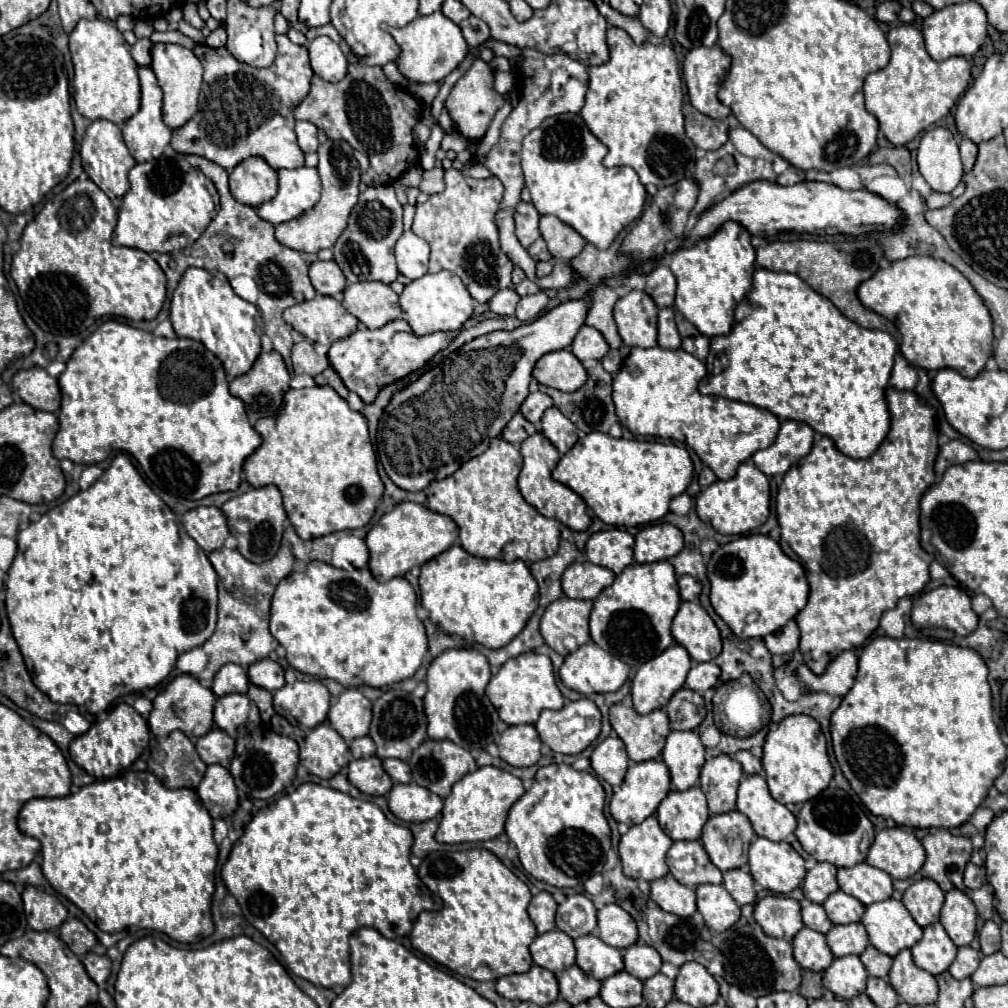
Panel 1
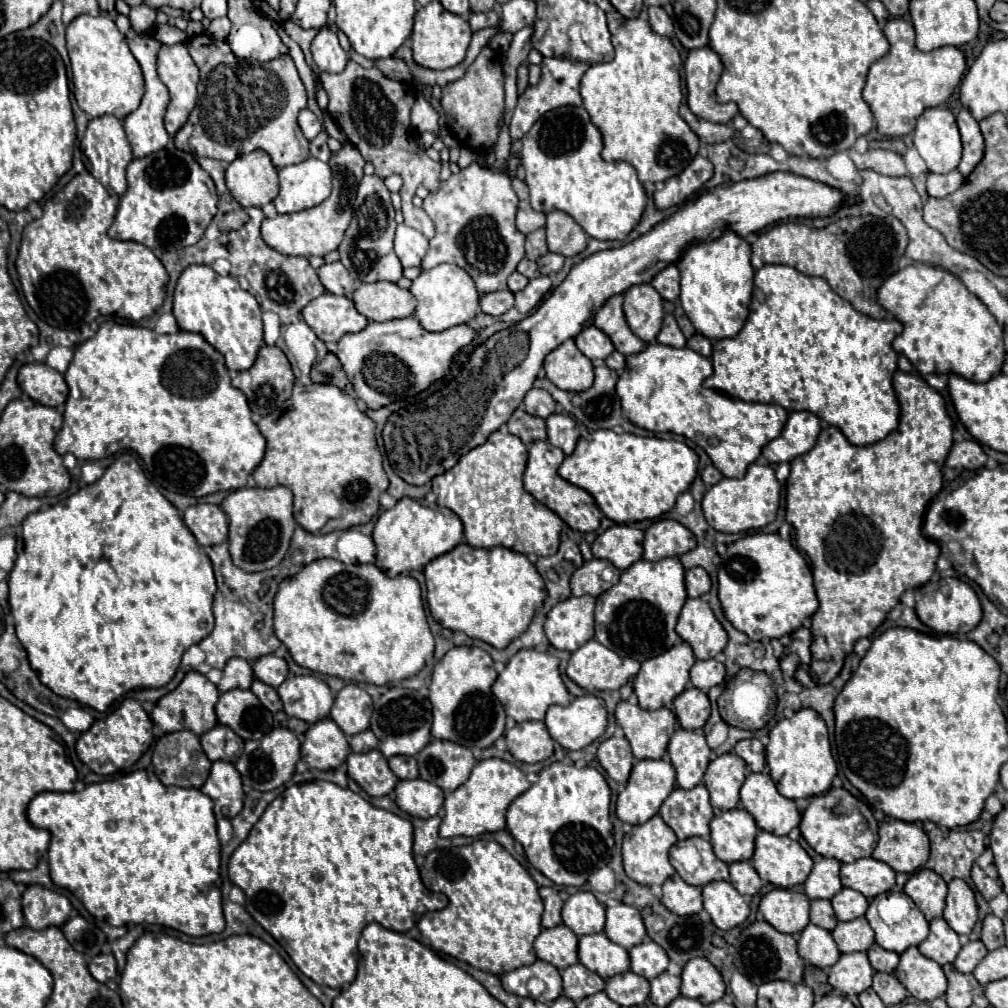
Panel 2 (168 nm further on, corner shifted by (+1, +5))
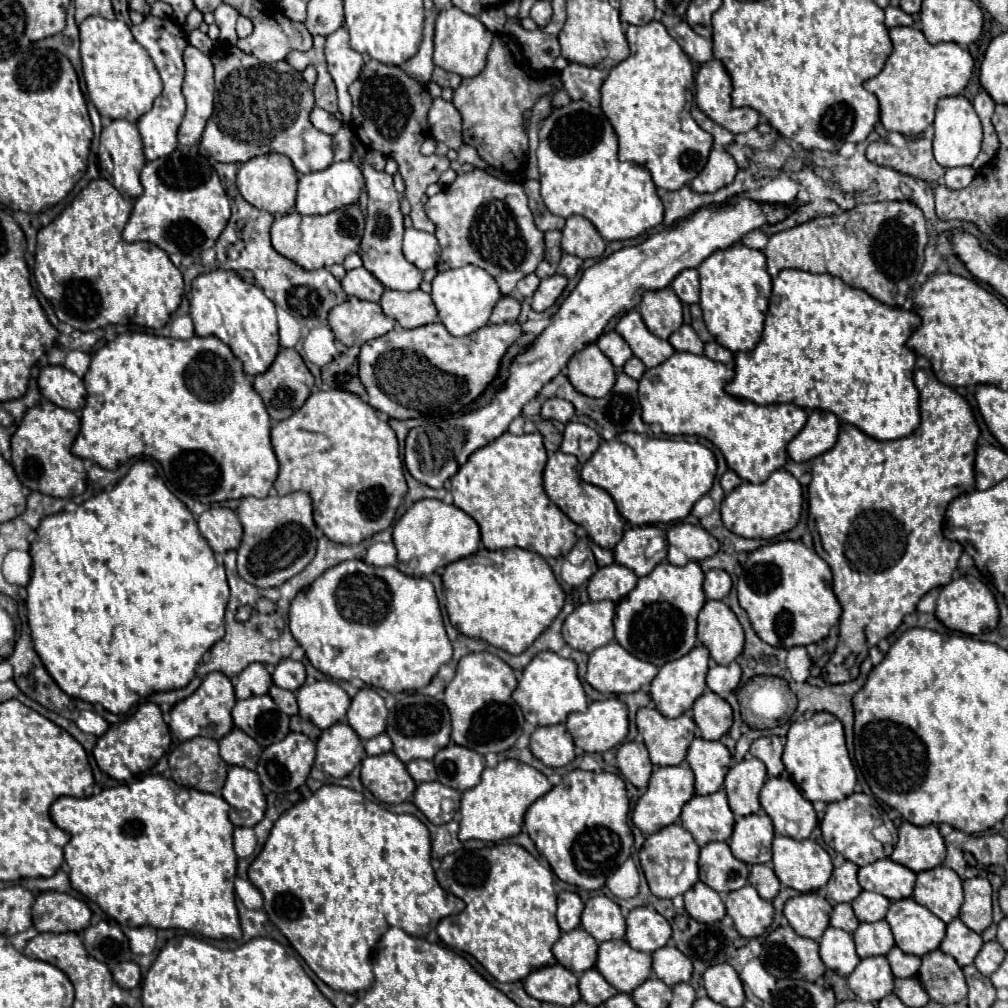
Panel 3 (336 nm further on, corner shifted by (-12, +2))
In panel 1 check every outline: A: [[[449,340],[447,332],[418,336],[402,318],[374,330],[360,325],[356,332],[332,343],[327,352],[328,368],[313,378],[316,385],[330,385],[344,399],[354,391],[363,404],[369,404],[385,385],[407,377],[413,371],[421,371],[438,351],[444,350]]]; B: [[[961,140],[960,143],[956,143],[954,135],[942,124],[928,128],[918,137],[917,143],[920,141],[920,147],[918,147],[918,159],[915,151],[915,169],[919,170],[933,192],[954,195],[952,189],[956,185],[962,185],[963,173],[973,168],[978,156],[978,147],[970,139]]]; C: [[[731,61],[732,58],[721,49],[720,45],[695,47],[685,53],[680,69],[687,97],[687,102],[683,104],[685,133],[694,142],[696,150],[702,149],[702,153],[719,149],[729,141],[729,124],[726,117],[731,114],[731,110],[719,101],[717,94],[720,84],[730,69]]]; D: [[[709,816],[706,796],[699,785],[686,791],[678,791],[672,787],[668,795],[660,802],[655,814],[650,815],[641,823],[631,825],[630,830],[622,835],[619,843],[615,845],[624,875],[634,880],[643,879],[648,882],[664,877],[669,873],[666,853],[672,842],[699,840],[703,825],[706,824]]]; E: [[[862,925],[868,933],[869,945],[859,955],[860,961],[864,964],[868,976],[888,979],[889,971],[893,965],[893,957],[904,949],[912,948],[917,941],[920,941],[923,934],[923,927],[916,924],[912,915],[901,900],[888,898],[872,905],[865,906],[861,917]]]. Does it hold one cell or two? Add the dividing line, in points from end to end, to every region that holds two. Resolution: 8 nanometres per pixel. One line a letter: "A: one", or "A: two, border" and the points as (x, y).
A: two, border (329, 366), (334, 369), (349, 391)
B: two, border (959, 143), (960, 161), (965, 171)
C: two, border (686, 102), (713, 118), (725, 119)
D: two, border (655, 814), (659, 826), (673, 841)
E: two, border (869, 944), (881, 951), (892, 958)

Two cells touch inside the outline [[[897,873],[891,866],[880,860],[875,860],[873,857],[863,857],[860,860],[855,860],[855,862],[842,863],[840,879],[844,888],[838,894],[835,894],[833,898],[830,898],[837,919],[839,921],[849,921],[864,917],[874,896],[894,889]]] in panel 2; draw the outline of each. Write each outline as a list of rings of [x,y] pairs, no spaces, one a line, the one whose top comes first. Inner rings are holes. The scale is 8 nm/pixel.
[[[863,857],[840,866],[843,887],[853,888],[870,900],[874,896],[892,891],[896,885],[897,873],[891,866],[873,857]]]
[[[846,887],[841,889],[838,894],[835,894],[833,898],[830,898],[831,905],[839,921],[849,921],[864,917],[870,901],[861,892]]]

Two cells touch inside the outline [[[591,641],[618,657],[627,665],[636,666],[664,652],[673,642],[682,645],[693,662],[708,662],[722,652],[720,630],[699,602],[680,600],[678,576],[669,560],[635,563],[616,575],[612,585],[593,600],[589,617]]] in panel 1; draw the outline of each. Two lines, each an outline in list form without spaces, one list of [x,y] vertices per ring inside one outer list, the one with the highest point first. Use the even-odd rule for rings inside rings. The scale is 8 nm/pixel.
[[[669,560],[633,562],[593,600],[589,617],[591,641],[627,665],[639,668],[673,645],[671,624],[680,602],[678,576]]]
[[[698,601],[680,602],[671,634],[675,643],[688,651],[693,662],[712,661],[722,652],[720,630]]]

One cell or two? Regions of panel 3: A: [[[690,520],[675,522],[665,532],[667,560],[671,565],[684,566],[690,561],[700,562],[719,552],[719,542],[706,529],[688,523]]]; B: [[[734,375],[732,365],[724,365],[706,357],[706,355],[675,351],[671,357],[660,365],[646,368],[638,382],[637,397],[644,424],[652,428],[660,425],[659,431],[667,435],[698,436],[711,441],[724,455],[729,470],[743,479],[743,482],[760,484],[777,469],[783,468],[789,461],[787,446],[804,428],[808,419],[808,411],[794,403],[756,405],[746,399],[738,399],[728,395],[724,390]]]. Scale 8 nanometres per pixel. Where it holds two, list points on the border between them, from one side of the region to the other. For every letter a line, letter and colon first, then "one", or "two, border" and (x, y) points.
A: one
B: one

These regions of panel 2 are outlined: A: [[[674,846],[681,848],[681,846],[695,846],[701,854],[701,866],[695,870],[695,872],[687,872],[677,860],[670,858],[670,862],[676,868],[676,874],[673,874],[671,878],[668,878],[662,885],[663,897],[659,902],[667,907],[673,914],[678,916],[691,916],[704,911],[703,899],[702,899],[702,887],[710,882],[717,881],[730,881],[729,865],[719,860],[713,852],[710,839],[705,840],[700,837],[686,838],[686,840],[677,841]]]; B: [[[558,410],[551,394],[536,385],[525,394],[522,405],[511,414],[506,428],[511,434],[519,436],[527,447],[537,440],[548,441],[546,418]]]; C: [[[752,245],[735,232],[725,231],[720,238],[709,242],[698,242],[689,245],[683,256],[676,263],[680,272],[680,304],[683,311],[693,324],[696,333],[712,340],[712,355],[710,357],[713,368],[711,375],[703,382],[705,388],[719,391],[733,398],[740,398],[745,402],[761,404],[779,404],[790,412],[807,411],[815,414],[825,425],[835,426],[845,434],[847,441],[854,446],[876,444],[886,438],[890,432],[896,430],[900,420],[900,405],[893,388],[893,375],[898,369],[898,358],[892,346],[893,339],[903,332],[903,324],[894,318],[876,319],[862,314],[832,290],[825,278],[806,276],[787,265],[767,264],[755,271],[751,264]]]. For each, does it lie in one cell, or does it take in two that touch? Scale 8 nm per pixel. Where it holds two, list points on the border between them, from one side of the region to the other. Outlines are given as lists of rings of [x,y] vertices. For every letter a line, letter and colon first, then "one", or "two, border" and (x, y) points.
A: two, border (676, 873), (688, 883), (701, 887)
B: two, border (522, 405), (532, 415), (545, 419)
C: two, border (756, 271), (753, 275), (749, 312), (743, 325), (733, 337), (712, 341)

